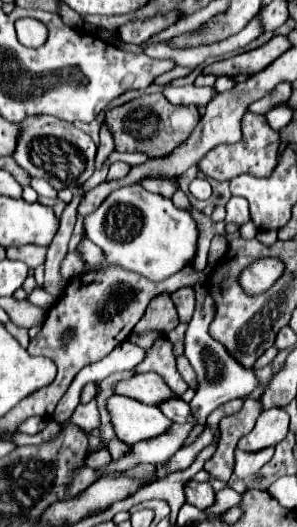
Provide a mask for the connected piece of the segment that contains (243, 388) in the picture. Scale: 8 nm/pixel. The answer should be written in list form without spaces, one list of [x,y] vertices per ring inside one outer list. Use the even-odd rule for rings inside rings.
[[[201,280],[199,284],[195,284],[195,292],[197,292],[197,308],[193,314],[191,324],[187,326],[187,334],[185,334],[185,356],[191,362],[195,374],[197,374],[197,394],[191,400],[191,408],[197,416],[197,424],[205,424],[207,416],[221,404],[233,400],[233,398],[243,398],[247,394],[251,394],[257,386],[259,380],[255,376],[255,372],[251,368],[241,366],[229,352],[227,348],[213,340],[207,332],[209,322],[213,320],[213,300],[207,296],[207,286],[205,280]]]

